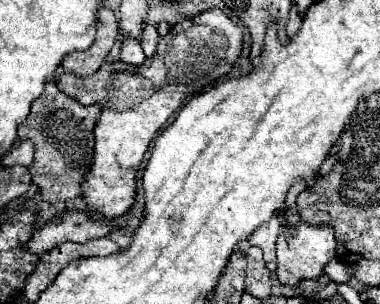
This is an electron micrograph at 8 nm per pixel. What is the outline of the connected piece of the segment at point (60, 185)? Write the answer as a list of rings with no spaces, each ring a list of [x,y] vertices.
[[[56,80],[48,82],[42,96],[34,100],[28,118],[20,124],[20,138],[34,142],[34,160],[28,166],[32,182],[40,186],[42,198],[48,202],[74,200],[82,196],[82,182],[92,166],[94,126],[100,116],[100,104],[80,106],[74,110],[74,100],[56,88]]]

